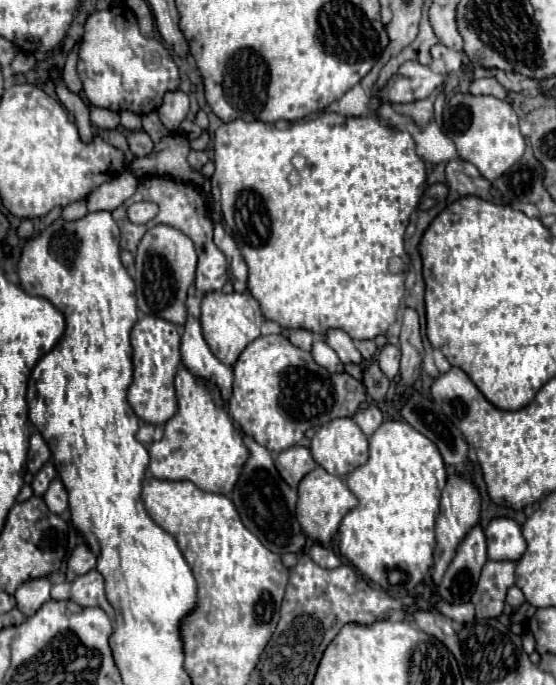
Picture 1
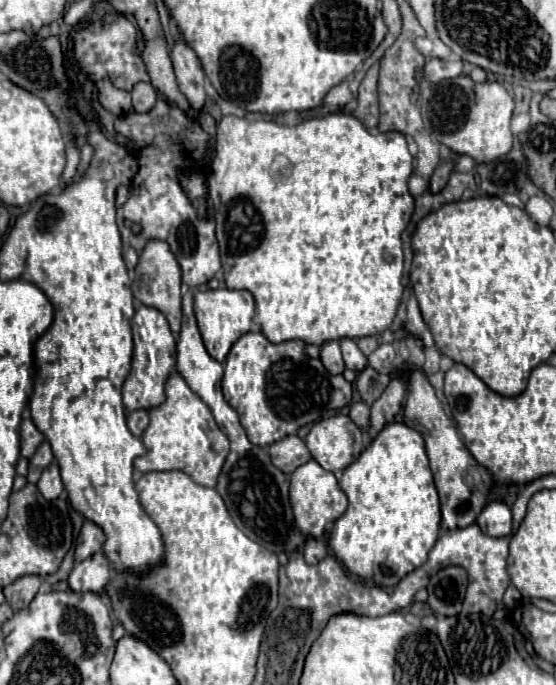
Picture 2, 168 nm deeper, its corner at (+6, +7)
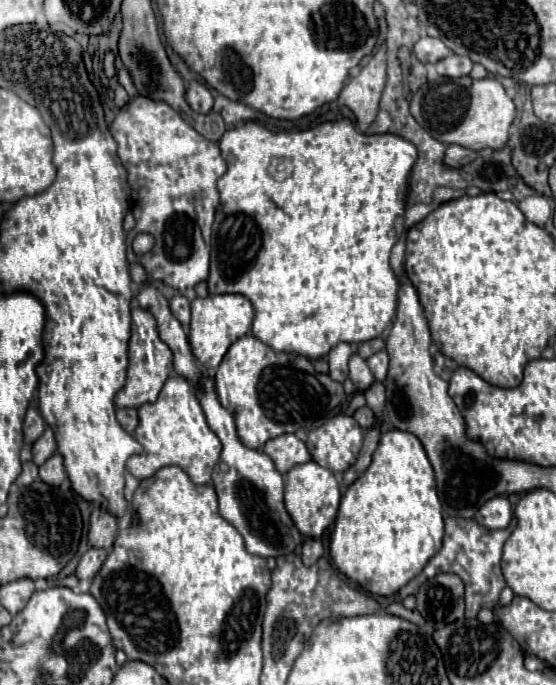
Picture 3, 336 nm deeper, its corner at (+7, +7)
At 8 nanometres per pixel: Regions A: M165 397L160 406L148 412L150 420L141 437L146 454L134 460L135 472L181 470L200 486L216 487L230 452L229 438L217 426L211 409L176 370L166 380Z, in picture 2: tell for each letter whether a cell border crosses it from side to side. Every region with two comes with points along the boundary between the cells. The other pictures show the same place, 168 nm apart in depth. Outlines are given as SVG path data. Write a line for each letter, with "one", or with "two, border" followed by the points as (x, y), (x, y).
A: one

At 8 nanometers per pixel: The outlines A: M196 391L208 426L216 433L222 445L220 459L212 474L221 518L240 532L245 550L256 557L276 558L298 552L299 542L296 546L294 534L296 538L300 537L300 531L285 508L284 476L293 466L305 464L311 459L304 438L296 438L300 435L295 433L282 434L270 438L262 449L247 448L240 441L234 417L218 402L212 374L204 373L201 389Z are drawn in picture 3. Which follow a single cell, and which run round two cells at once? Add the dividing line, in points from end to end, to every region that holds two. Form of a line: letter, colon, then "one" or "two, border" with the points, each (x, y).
A: two, border (262, 449), (271, 459), (273, 465), (284, 475)

